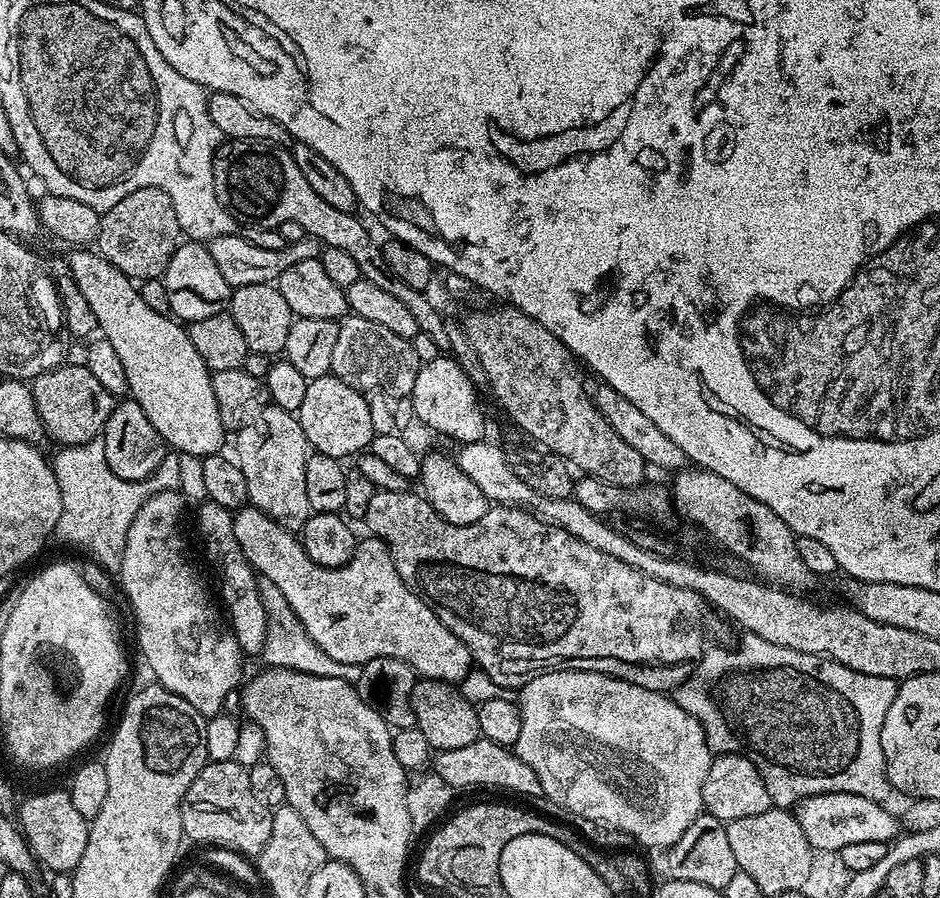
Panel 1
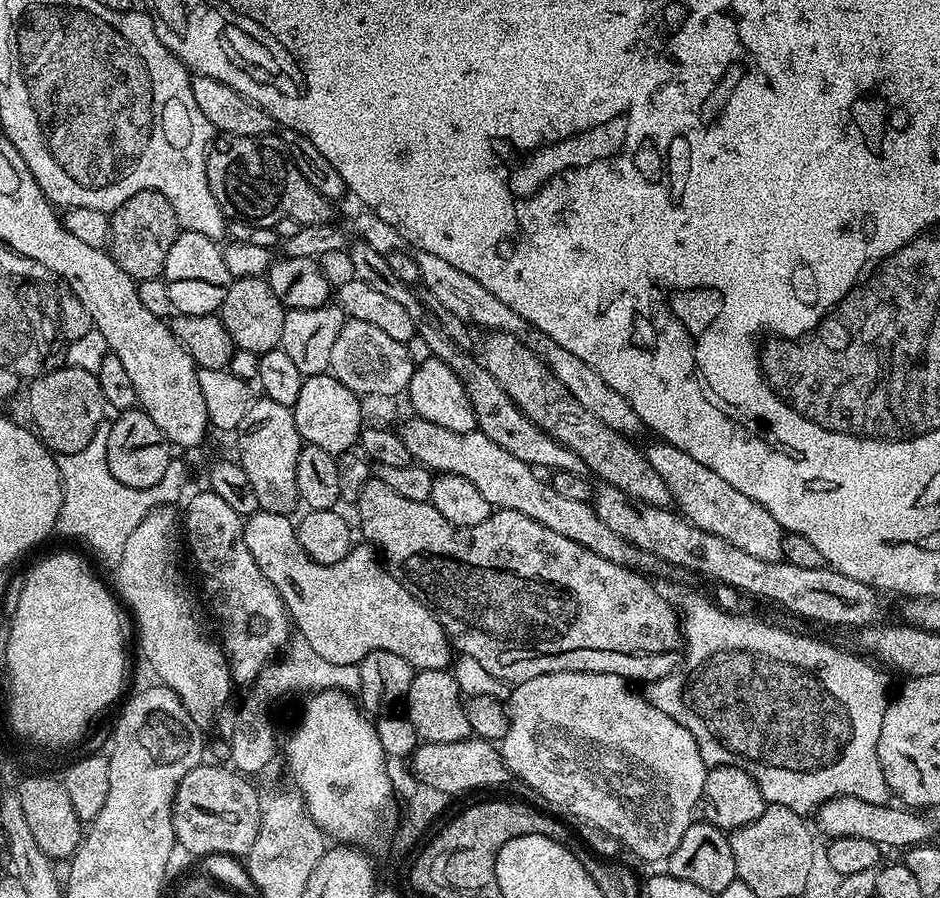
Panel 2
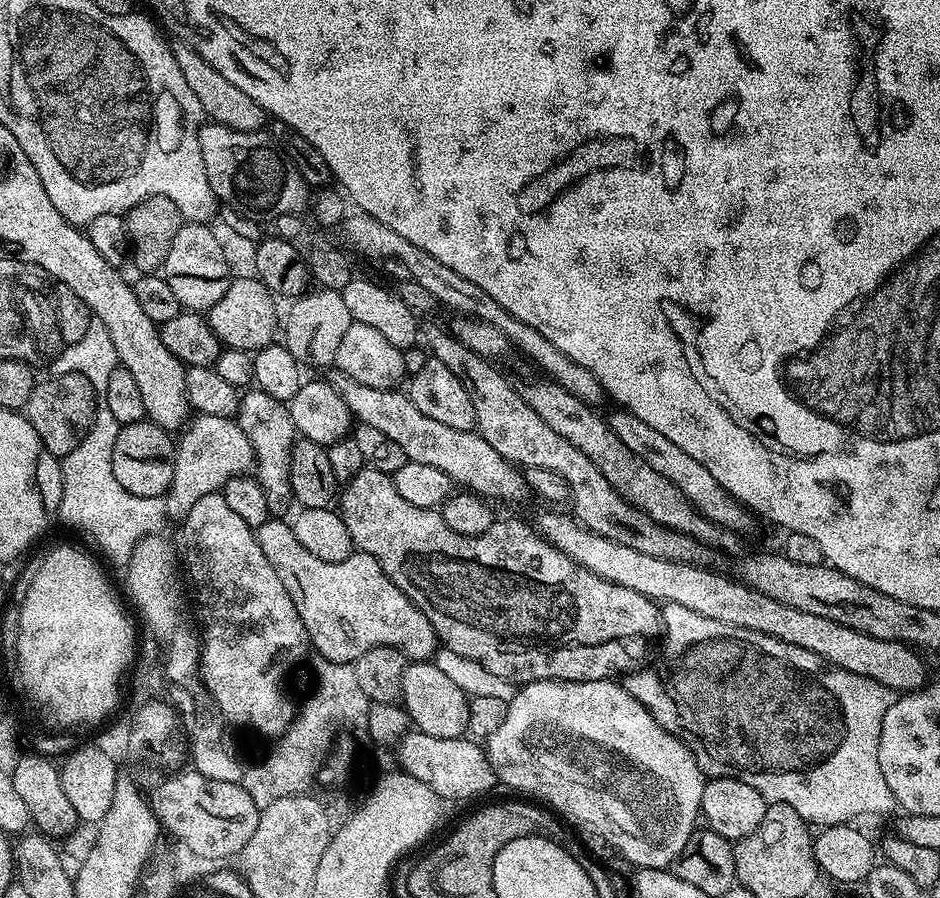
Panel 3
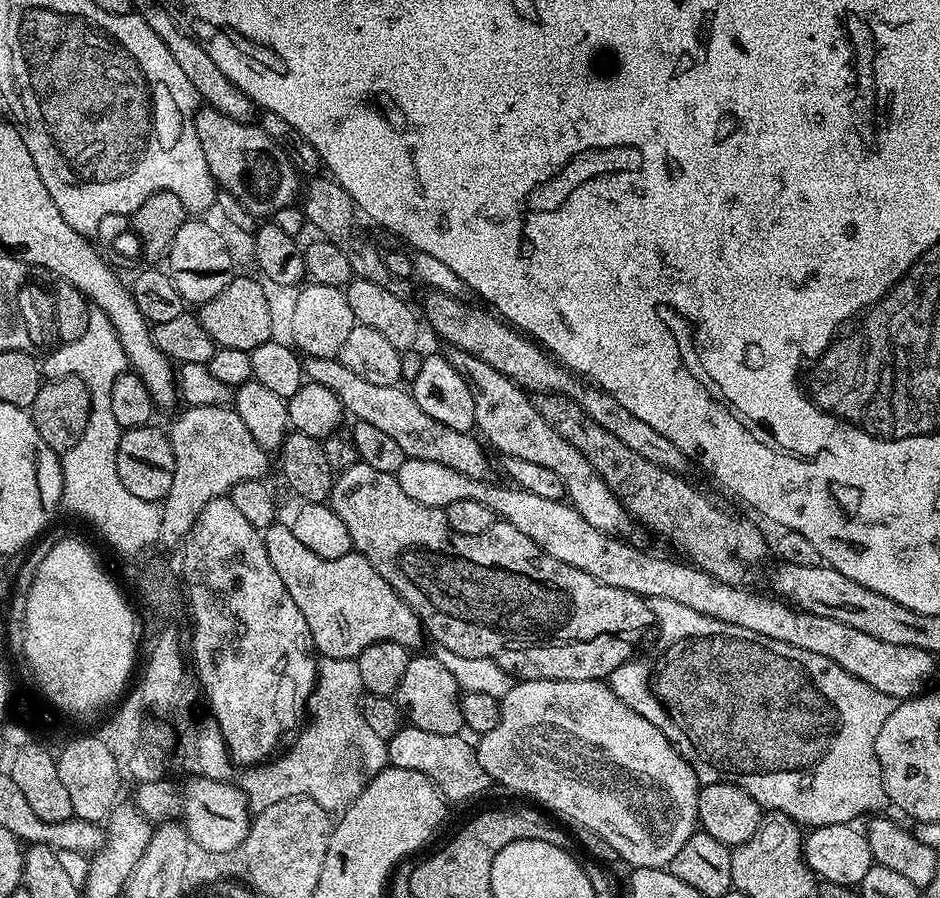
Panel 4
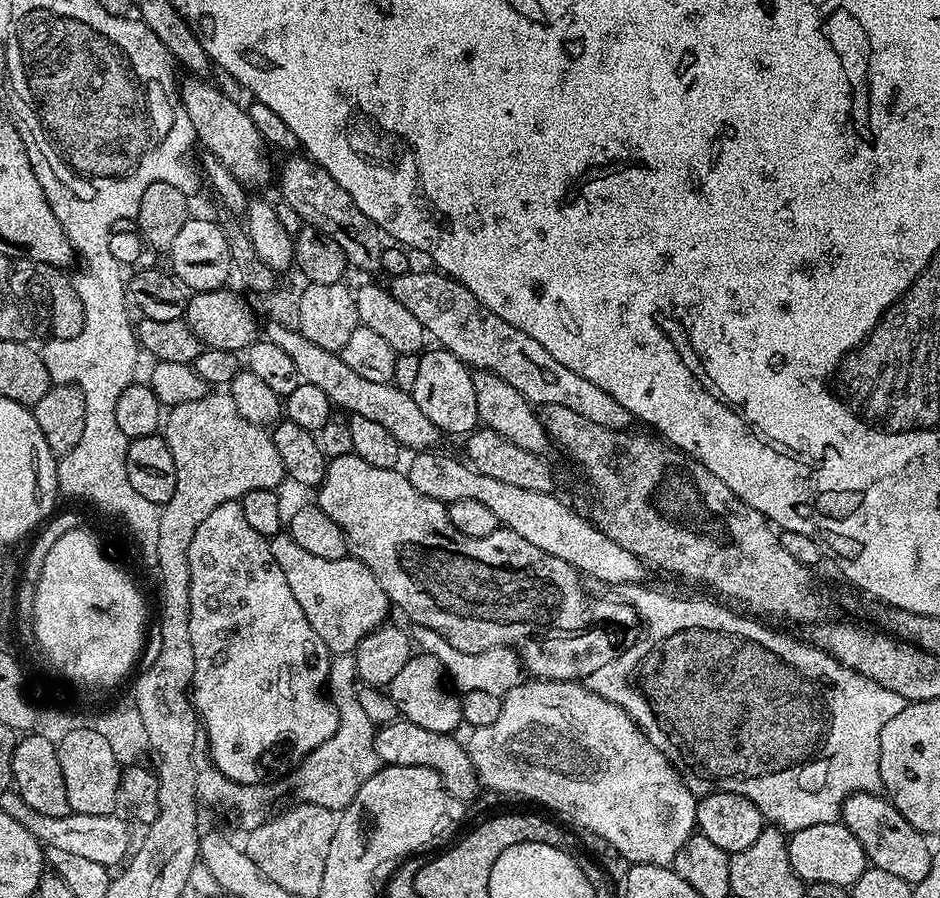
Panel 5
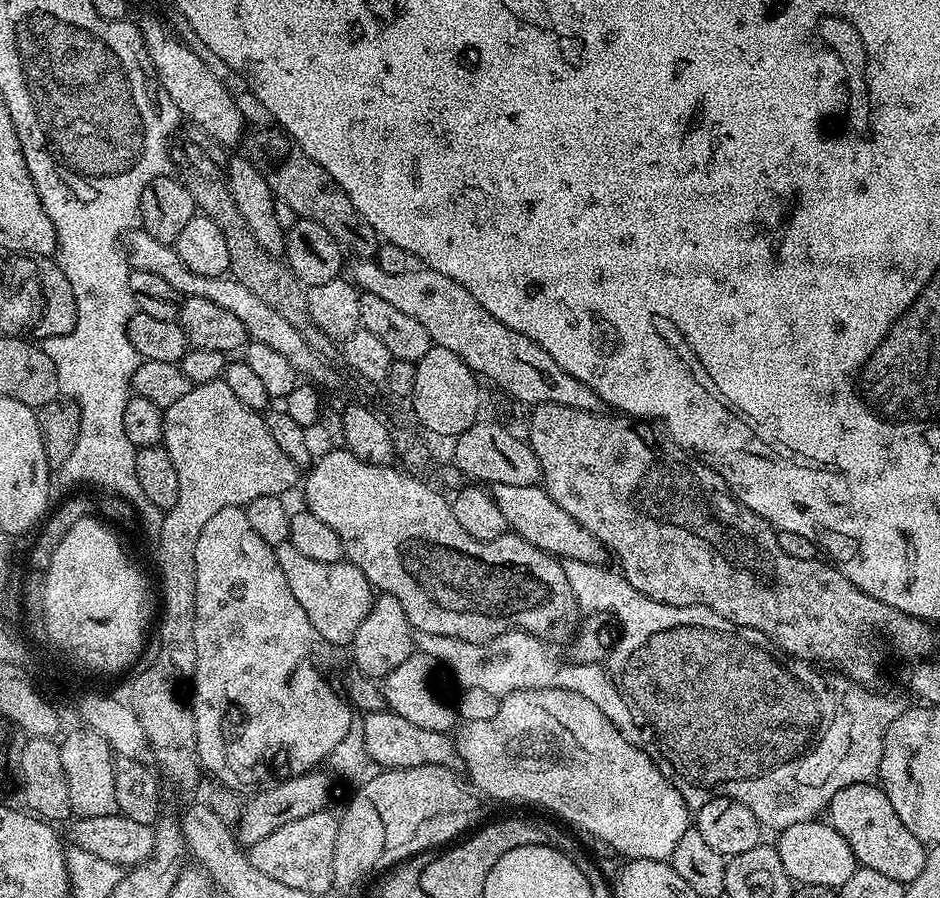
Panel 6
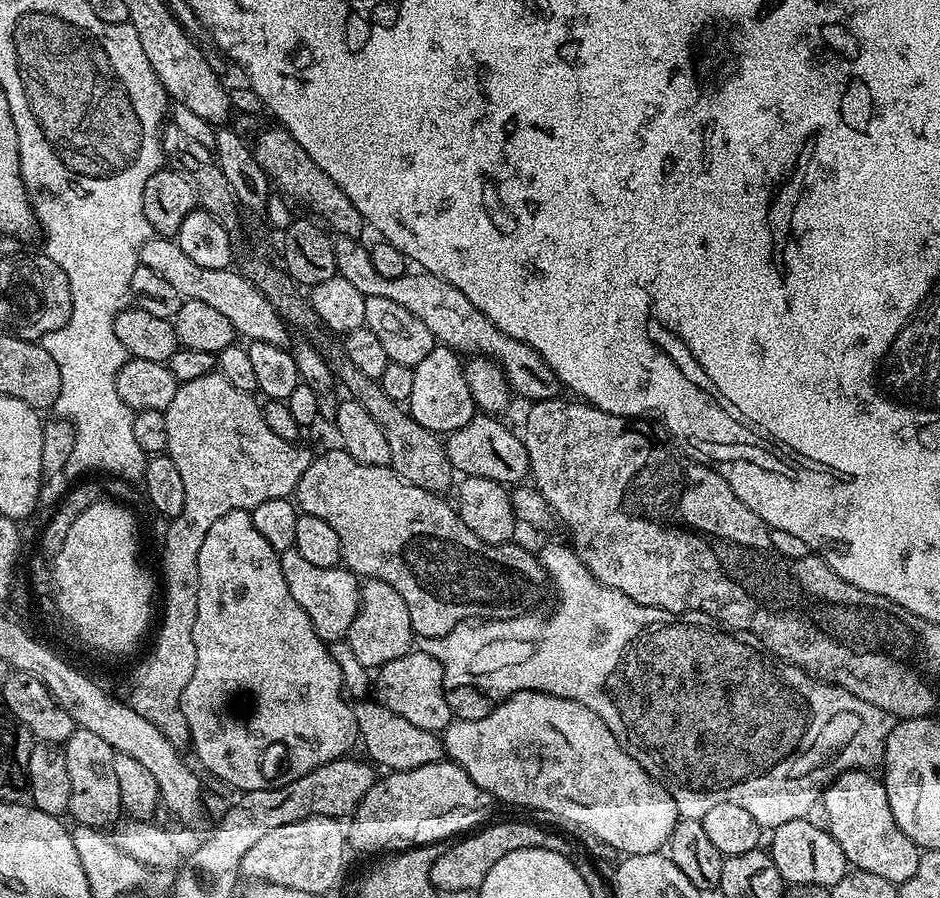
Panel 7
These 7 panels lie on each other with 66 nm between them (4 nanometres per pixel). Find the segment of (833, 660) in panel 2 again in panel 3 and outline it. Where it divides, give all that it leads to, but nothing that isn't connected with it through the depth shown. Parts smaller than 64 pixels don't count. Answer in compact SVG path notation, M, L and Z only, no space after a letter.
M665 603L662 608L662 632L664 656L672 660L672 668L668 668L659 676L652 666L631 673L627 677L626 687L642 706L670 734L674 734L694 754L700 771L705 777L729 776L746 782L746 786L754 786L762 798L774 804L785 804L790 810L798 810L803 820L809 825L831 826L847 824L855 821L855 816L888 816L897 811L898 805L890 786L886 786L886 778L882 778L882 766L878 766L878 742L882 730L882 718L886 718L886 710L890 710L894 693L882 682L876 682L862 674L844 670L842 666L831 664L826 658L814 654L810 650L802 650L802 646L790 646L790 642L782 642L773 636L758 634L754 630L742 630L742 626L726 626L726 622L714 622L714 618L706 618L702 614L694 614L694 610L686 610L686 606Z

